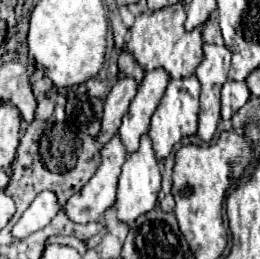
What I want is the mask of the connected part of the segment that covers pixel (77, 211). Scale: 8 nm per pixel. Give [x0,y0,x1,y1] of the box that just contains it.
[64,134,128,222]

